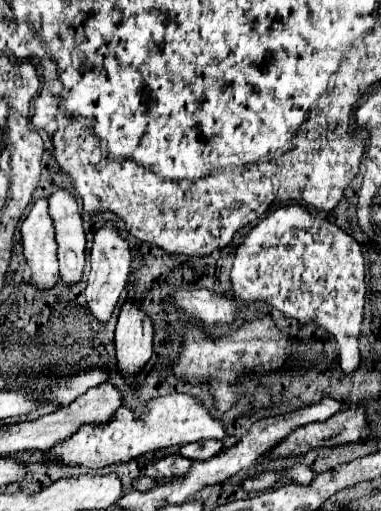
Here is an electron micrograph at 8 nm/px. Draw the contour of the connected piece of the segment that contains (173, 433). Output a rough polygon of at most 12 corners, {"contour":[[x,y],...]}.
{"contour":[[191,394],[121,406],[49,458],[105,468],[175,444],[221,440],[225,422]]}

